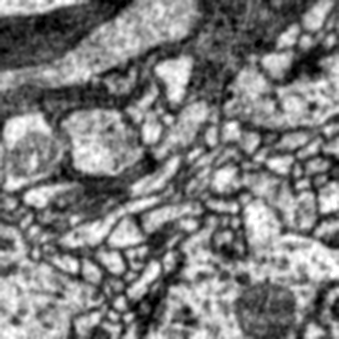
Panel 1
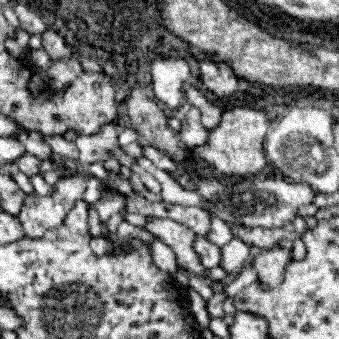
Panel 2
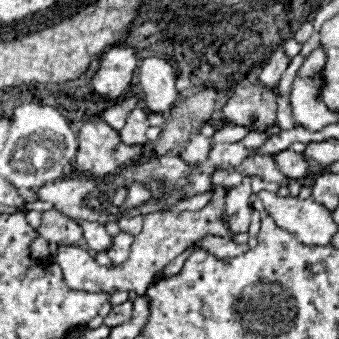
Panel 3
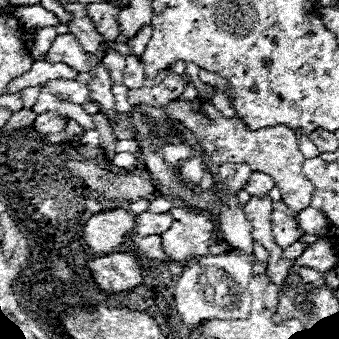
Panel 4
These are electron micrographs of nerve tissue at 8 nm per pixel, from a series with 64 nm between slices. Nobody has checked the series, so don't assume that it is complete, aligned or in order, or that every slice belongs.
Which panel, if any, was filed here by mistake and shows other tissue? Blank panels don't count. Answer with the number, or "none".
none

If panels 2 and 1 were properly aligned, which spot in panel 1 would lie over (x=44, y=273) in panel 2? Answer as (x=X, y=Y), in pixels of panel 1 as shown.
(x=294, y=273)

